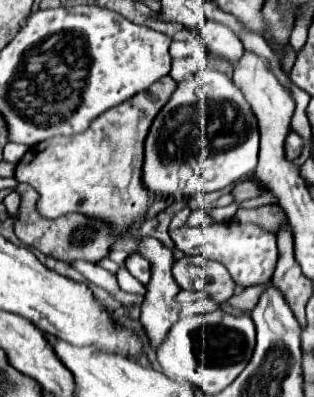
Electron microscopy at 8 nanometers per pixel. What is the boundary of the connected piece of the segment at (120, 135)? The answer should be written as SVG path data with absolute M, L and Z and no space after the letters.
M168 75L164 81L158 81L158 85L152 85L148 93L138 93L138 97L128 103L124 101L96 117L84 133L70 137L58 135L34 145L18 163L16 179L32 185L40 193L38 211L48 219L66 213L98 217L110 221L120 237L138 229L150 201L150 193L142 185L144 141L154 117L166 105L174 89L176 83Z

